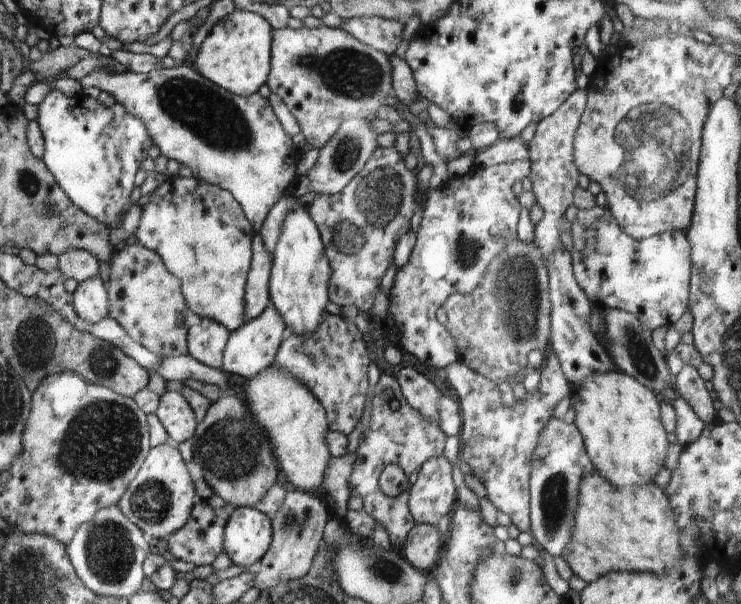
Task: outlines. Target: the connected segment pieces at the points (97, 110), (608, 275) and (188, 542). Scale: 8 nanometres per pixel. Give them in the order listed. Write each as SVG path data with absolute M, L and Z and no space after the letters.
M53 83L50 87L48 94L37 105L36 122L42 131L44 141L41 159L58 181L60 188L80 210L106 226L109 225L109 228L115 228L118 226L119 214L135 188L134 176L139 163L148 156L148 146L152 145L146 127L140 119L126 112L121 104L115 102L107 107L82 92L74 96L66 96L56 89Z
M607 206L579 209L570 223L573 275L589 302L633 314L652 332L664 331L689 310L691 246L686 232L666 232L640 240L628 236Z
M196 496L188 522L168 537L169 549L184 562L212 564L223 551L224 527L208 502Z

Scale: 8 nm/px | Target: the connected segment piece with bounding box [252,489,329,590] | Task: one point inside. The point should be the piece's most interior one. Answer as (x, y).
(298, 526)

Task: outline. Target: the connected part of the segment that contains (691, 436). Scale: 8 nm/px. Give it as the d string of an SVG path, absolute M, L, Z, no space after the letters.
M680 395L671 402L676 413L675 433L681 447L692 444L703 431L705 425L694 409Z

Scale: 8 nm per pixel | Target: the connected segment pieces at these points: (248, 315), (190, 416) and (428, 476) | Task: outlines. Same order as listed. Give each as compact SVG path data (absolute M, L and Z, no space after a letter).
M262 235L253 236L251 267L244 287L244 320L248 322L270 304L269 278L272 268L272 257L263 248Z
M165 392L159 397L155 415L163 424L173 444L179 445L194 436L198 424L192 407L179 392Z
M444 455L428 459L409 488L409 511L416 523L436 525L456 499L451 463Z

